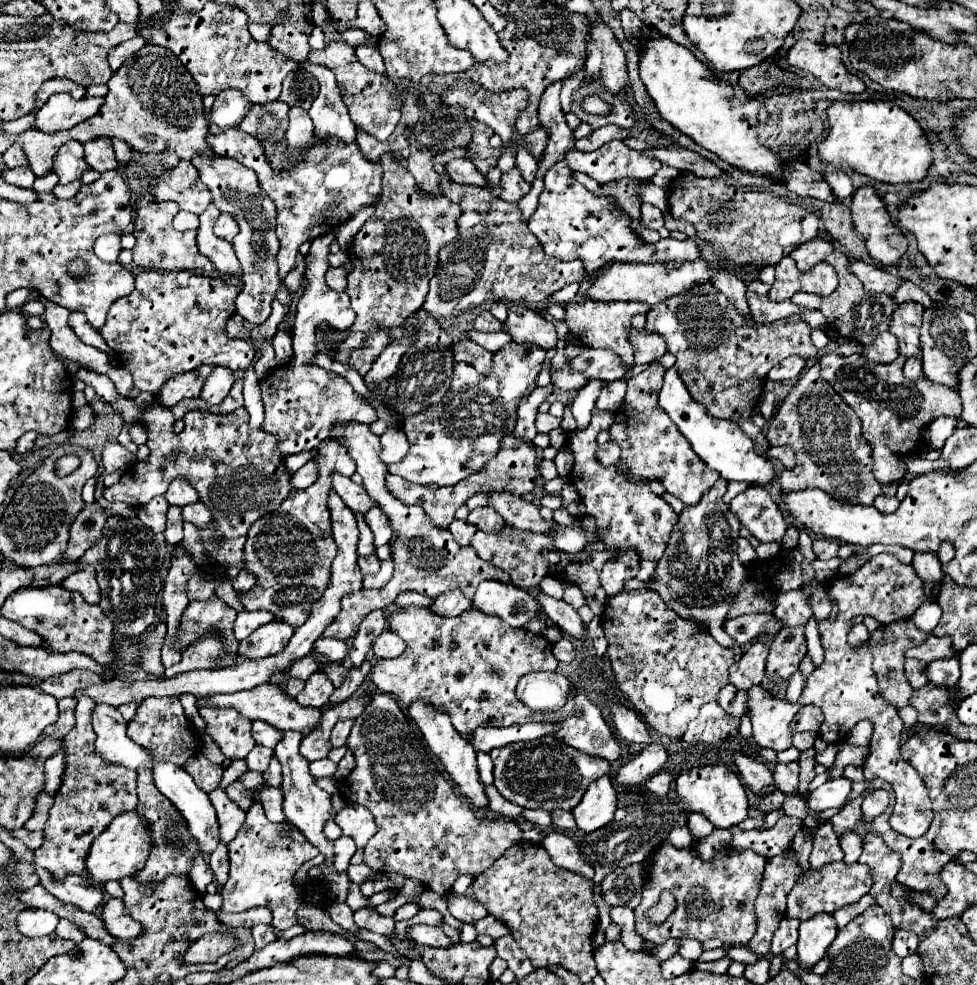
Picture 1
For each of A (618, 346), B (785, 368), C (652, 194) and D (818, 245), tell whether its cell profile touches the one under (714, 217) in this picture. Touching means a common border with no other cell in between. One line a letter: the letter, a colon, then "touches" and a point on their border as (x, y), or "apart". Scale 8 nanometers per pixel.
A: apart
B: apart
C: touches (668, 199)
D: touches (800, 244)

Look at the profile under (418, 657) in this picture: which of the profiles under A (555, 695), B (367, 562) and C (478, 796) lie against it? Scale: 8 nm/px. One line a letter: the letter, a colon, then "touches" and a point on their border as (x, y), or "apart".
A: touches (537, 709)
B: apart
C: touches (444, 711)

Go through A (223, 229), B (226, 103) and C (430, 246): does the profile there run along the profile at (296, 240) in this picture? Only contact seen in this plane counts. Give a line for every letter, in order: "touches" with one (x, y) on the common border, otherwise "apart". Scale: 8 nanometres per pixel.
A: apart
B: touches (223, 130)
C: touches (381, 179)

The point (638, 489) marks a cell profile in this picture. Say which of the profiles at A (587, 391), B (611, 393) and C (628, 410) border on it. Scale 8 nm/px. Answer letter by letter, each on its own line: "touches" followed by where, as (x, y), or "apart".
A: touches (589, 421)
B: touches (604, 409)
C: touches (630, 473)

